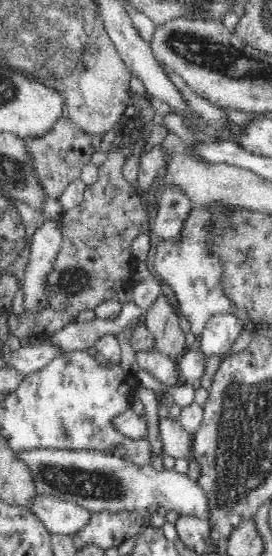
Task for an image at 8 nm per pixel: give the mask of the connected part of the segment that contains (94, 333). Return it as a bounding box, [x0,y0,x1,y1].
[42,300,141,352]

